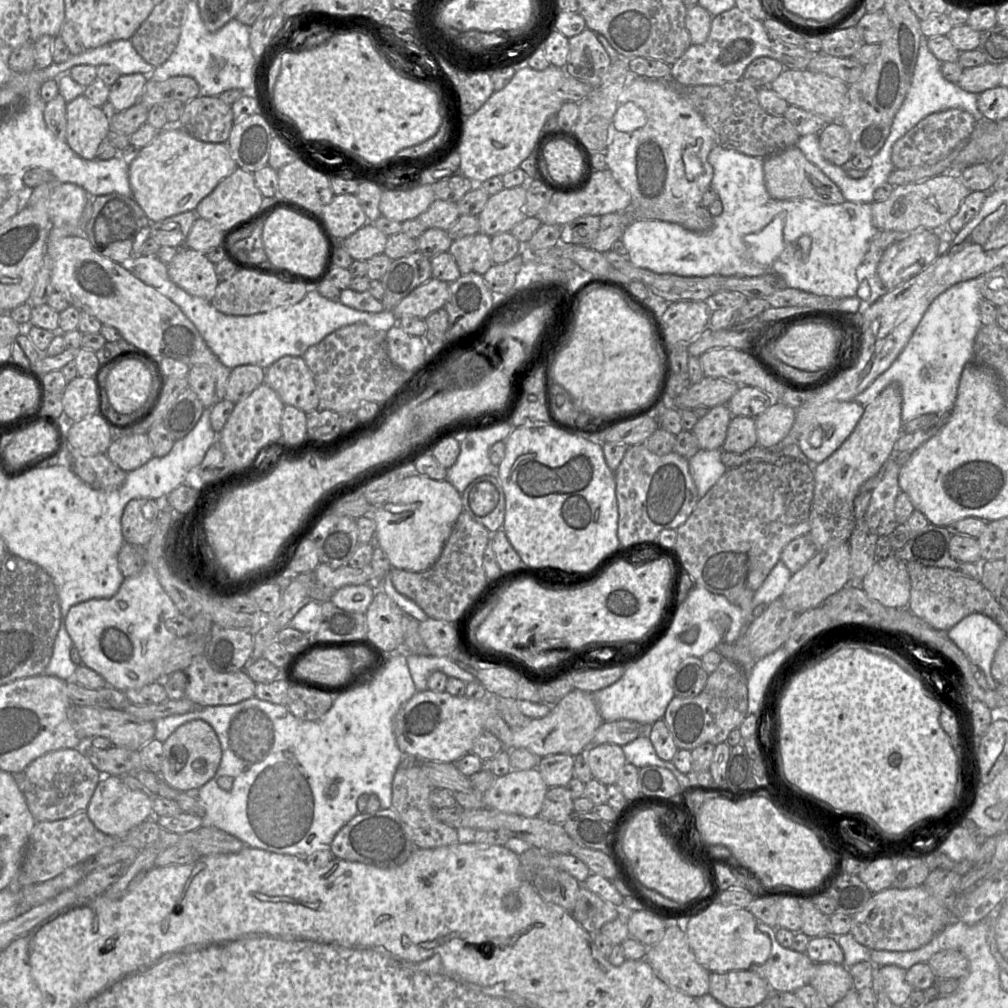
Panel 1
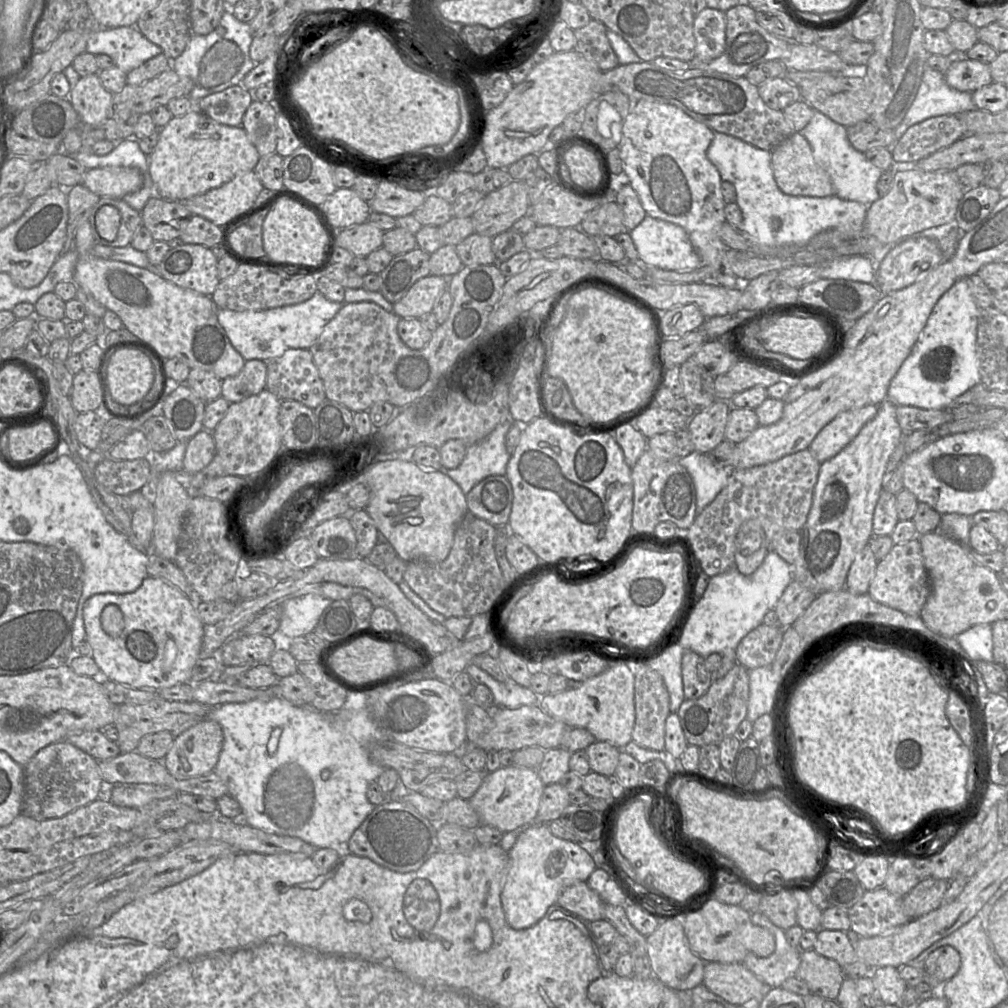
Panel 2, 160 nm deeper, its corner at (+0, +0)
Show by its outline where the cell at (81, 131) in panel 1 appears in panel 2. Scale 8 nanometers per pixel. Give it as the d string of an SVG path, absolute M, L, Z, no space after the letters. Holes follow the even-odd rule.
M98 74L80 77L68 99L84 124L97 125L111 116L113 95L100 83Z

